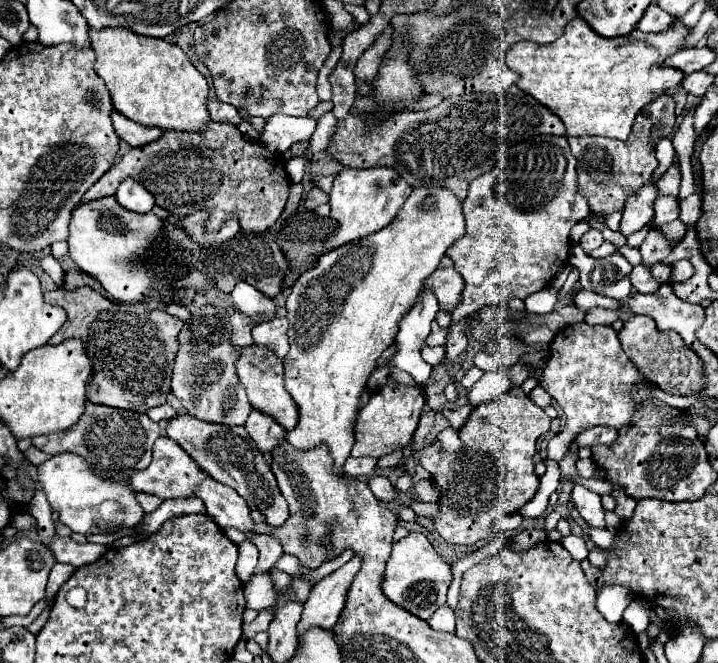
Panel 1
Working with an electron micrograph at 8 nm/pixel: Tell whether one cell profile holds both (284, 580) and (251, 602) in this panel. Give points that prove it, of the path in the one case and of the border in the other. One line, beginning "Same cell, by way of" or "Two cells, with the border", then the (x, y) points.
Two cells, with the border (271, 570), (271, 576), (273, 577), (275, 588), (277, 589), (277, 604)

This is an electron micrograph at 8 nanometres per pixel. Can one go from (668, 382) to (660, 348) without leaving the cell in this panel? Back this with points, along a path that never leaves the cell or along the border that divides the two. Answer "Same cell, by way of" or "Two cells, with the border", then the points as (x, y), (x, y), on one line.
Same cell, by way of (660, 365)

